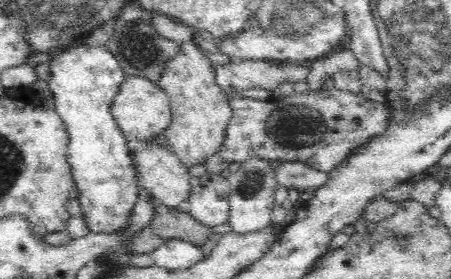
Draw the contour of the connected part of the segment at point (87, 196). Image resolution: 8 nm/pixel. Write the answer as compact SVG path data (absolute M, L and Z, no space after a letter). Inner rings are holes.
M93 29L92 31L88 33L84 33L80 35L79 37L76 37L75 39L72 39L67 45L64 45L63 47L59 47L58 49L55 49L53 52L53 58L48 61L49 64L49 70L50 70L50 78L48 80L48 88L54 95L54 101L56 103L56 110L58 111L59 114L62 115L62 119L66 122L67 128L68 128L68 133L70 134L70 145L68 146L68 158L71 163L72 169L74 170L74 176L75 176L75 183L78 183L79 186L79 191L81 191L81 198L78 198L80 201L80 206L83 207L83 213L85 213L85 218L84 220L86 221L88 227L90 228L90 231L92 232L112 232L118 229L121 229L128 220L128 215L131 213L132 207L135 205L135 202L138 200L138 195L139 195L139 187L138 187L138 181L136 180L136 174L135 174L135 165L132 164L131 160L131 146L132 144L124 137L124 134L121 132L121 129L119 129L119 125L116 124L115 119L113 119L110 108L111 108L111 103L113 102L113 99L115 98L115 95L117 94L119 90L119 86L125 82L125 78L127 76L126 72L122 69L122 66L120 65L120 62L118 61L117 55L114 54L114 51L110 49L110 46L96 46L93 40L91 39L91 35L93 34L93 31L96 30Z

